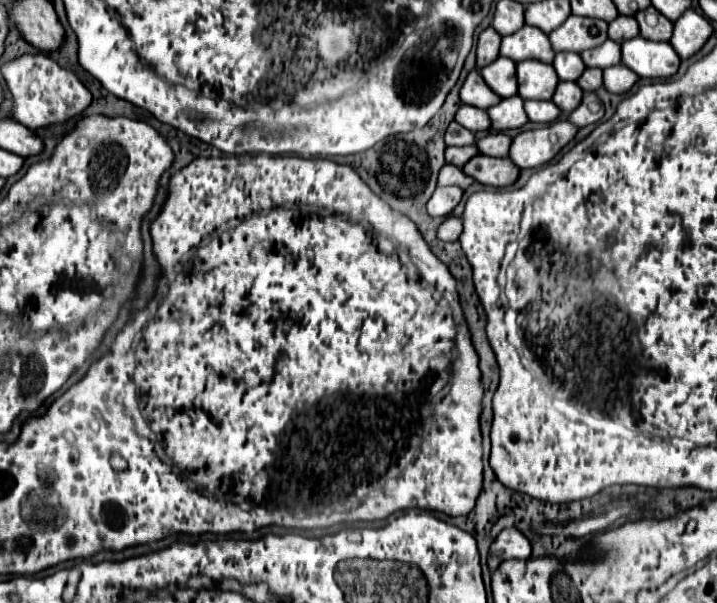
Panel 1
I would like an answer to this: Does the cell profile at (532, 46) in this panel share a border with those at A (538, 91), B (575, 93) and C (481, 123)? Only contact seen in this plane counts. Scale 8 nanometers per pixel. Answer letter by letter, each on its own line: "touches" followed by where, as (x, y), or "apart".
A: touches (535, 59)
B: apart
C: apart

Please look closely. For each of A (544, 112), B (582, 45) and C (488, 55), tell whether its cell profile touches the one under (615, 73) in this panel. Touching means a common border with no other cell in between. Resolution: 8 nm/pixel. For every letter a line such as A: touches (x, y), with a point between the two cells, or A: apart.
A: apart
B: apart
C: apart

